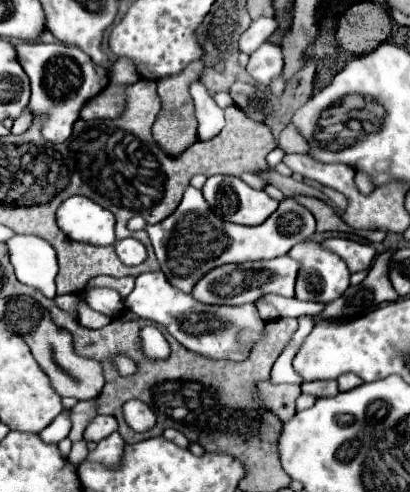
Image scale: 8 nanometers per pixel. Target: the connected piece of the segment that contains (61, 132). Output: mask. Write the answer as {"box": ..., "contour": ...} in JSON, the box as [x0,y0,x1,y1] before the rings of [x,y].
{"box":[16,43,108,143],"contour":[[[20,43],[16,45],[18,63],[32,83],[28,111],[42,121],[42,137],[50,143],[64,143],[72,135],[82,105],[96,97],[108,85],[108,71],[96,65],[82,49],[64,43]]]}

